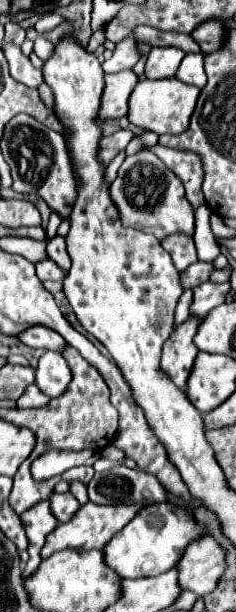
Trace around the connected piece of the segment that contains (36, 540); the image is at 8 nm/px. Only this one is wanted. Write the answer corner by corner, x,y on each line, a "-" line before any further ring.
43,500
43,504
35,504
35,508
29,508
27,512
23,512
21,514
21,522
23,522
27,538
29,538
27,552
31,556
29,562
27,562
27,566
25,566
25,572
23,572
23,576
27,578
39,566
39,560
41,560
39,552
41,552
41,548
45,544
45,536
51,530
55,530
55,526
59,522
55,520
55,516
53,516
53,512
49,508
49,500

